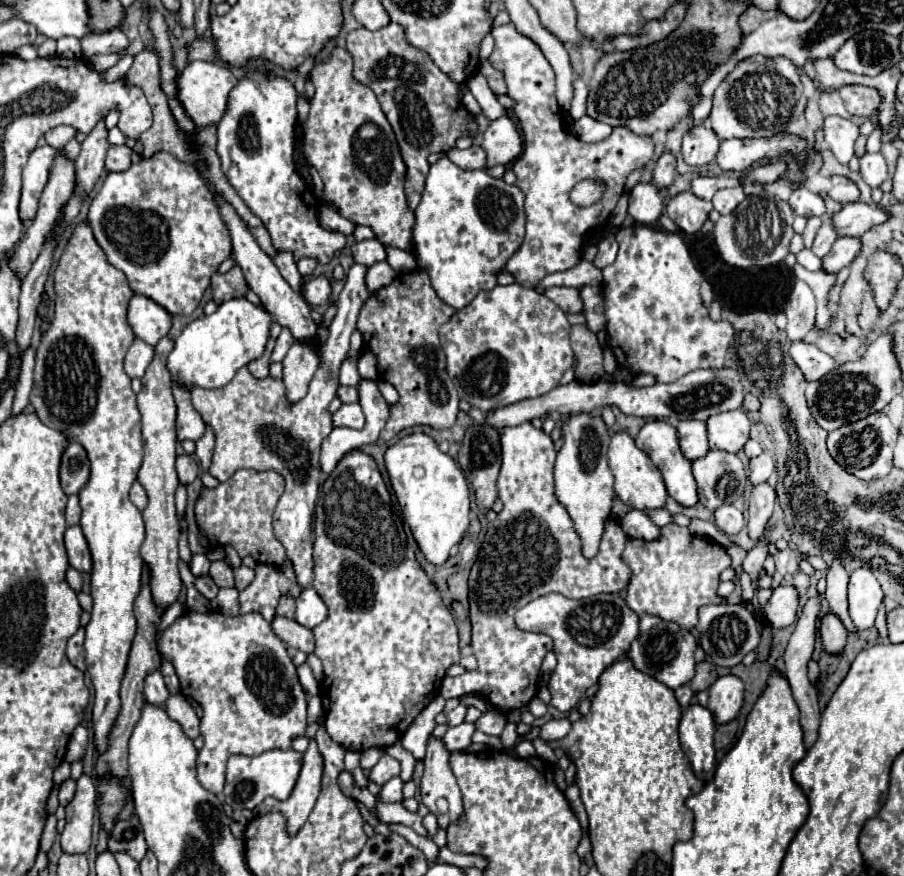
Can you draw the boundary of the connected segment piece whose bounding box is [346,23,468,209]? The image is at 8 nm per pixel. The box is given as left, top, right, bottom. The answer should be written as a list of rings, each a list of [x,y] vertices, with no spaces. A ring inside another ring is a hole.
[[[396,23],[378,31],[368,31],[364,27],[350,31],[346,37],[346,49],[354,57],[354,79],[376,93],[382,111],[394,129],[406,165],[404,193],[408,209],[416,209],[430,171],[428,155],[448,151],[462,135],[468,113],[458,97],[460,85],[450,81],[448,75],[432,63],[428,53],[408,45],[404,29]]]

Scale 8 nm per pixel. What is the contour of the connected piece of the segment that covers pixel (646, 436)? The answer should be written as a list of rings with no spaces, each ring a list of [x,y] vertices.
[[[650,421],[640,429],[640,433],[636,435],[634,441],[636,441],[636,447],[640,447],[660,469],[668,495],[674,501],[678,501],[682,507],[694,507],[698,503],[698,497],[696,497],[696,481],[692,477],[692,463],[680,451],[676,429],[666,421]]]

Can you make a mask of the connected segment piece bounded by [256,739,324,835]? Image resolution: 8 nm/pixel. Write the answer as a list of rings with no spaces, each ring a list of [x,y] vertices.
[[[310,741],[310,747],[302,753],[302,769],[296,781],[296,787],[292,789],[292,795],[286,801],[276,801],[276,799],[264,799],[256,807],[256,815],[264,815],[270,811],[280,811],[286,817],[288,823],[288,833],[294,835],[308,819],[310,811],[316,805],[318,793],[320,793],[320,783],[322,783],[322,755],[318,751],[316,741]]]

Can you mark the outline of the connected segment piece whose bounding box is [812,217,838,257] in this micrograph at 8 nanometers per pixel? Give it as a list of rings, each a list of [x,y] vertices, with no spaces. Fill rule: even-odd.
[[[826,217],[824,223],[822,223],[822,227],[820,227],[820,231],[818,231],[818,235],[816,235],[816,239],[814,239],[814,243],[812,243],[812,253],[816,257],[824,257],[836,239],[838,237],[836,237],[834,225],[832,225],[830,217]]]

